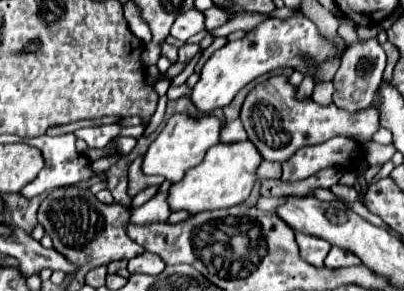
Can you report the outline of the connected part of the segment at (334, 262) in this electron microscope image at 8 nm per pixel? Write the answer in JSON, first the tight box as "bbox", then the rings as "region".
{"bbox":[325,246,359,268],"region":[[[331,246],[327,258],[325,258],[325,266],[327,268],[343,268],[343,266],[357,266],[359,258],[339,246]]]}

